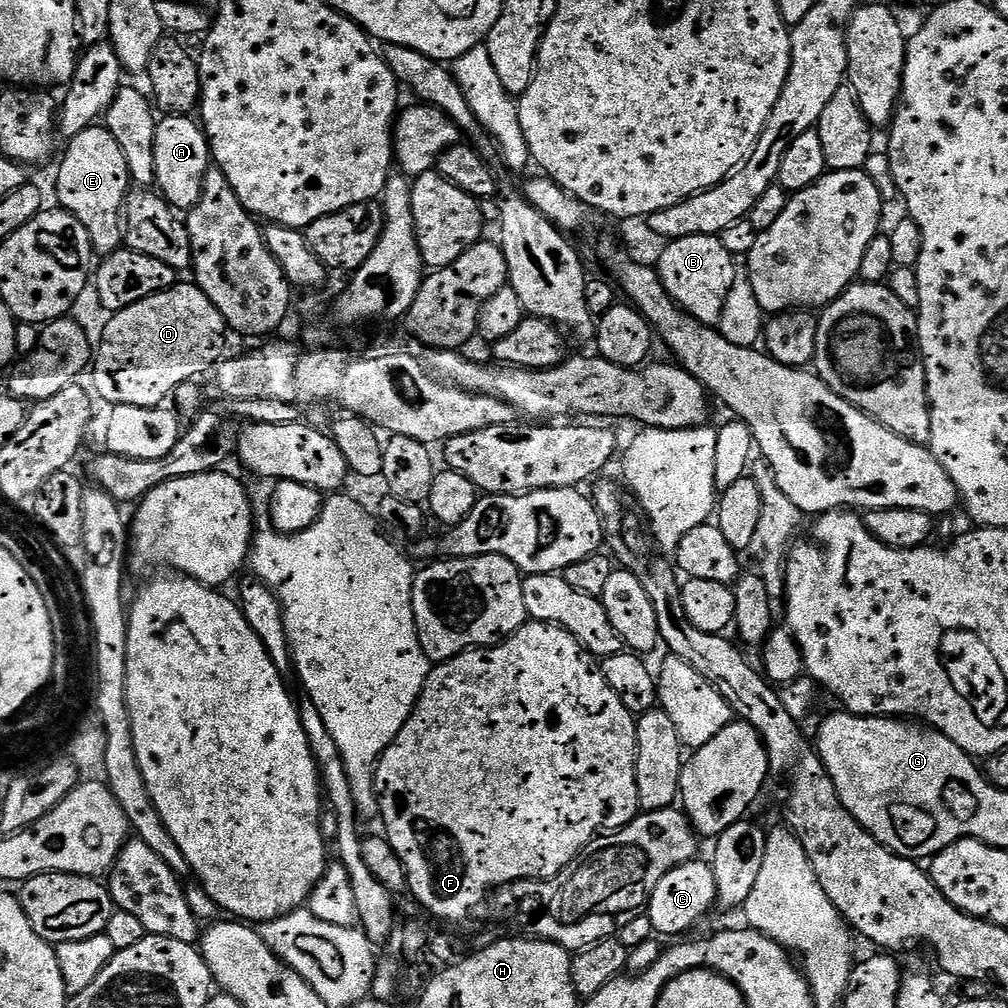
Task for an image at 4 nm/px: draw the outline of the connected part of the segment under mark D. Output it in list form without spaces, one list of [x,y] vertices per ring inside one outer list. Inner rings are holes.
[[[184,282],[177,283],[175,288],[154,294],[150,298],[146,298],[142,302],[138,302],[134,306],[130,306],[126,310],[115,313],[111,317],[112,320],[104,328],[104,337],[101,338],[100,344],[98,340],[98,347],[94,352],[94,369],[96,368],[96,392],[95,395],[108,403],[108,406],[115,406],[118,404],[125,404],[126,406],[142,406],[143,408],[159,408],[173,395],[176,387],[182,386],[188,381],[195,381],[200,378],[204,371],[211,369],[213,365],[221,359],[220,351],[224,348],[224,332],[226,333],[226,325],[222,314],[215,308],[214,302],[210,300],[200,287],[195,283]]]

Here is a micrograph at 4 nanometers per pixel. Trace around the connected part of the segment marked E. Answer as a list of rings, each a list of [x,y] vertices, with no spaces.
[[[93,126],[82,130],[82,134],[78,134],[73,140],[67,141],[66,147],[68,147],[68,149],[65,150],[64,157],[60,160],[60,169],[56,172],[56,196],[60,199],[59,207],[63,209],[63,211],[69,212],[74,218],[78,218],[78,222],[82,222],[82,226],[86,226],[86,234],[90,234],[90,242],[97,253],[107,254],[114,252],[117,248],[121,247],[126,240],[123,222],[126,201],[130,191],[130,177],[128,167],[126,166],[126,154],[122,154],[122,146],[118,146],[118,142],[114,142],[114,134],[110,134],[107,127],[104,126]]]

